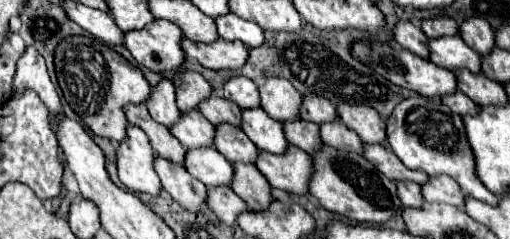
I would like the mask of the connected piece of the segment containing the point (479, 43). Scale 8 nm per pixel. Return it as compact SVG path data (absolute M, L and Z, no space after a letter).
M468 18L458 24L462 40L478 54L488 54L494 46L494 30L484 18Z

